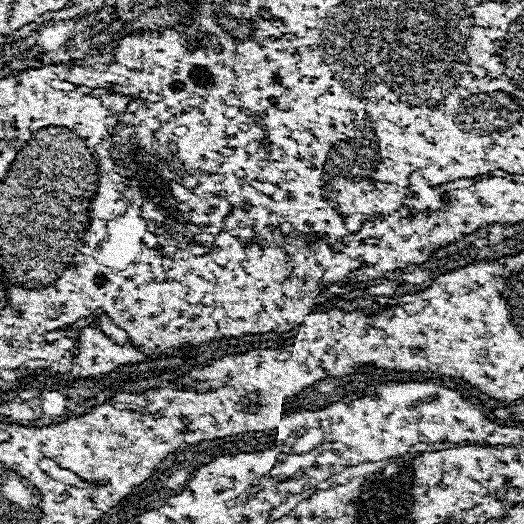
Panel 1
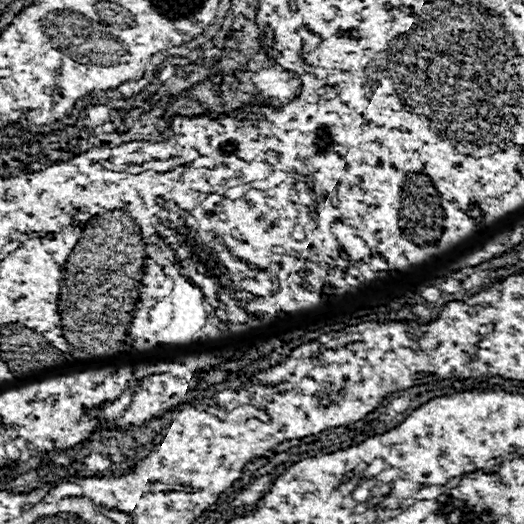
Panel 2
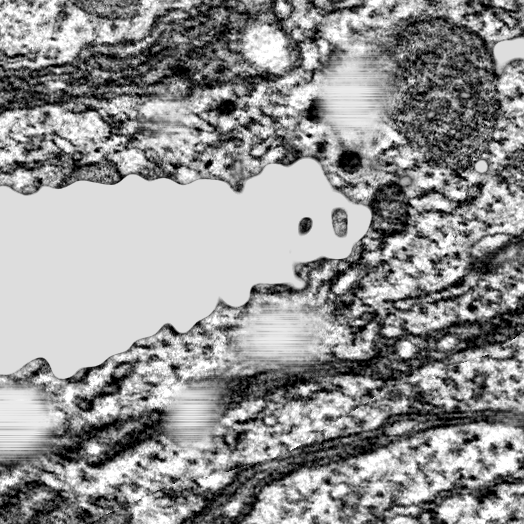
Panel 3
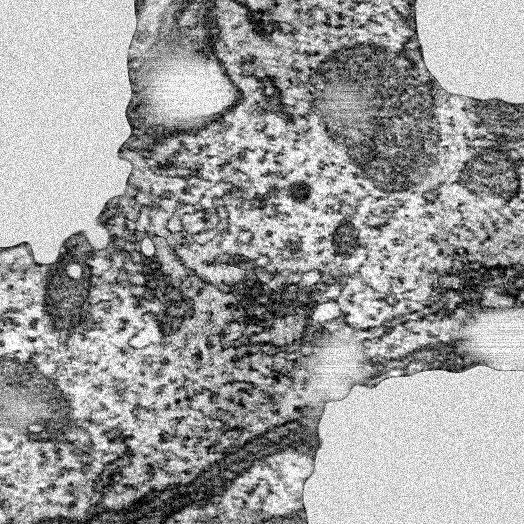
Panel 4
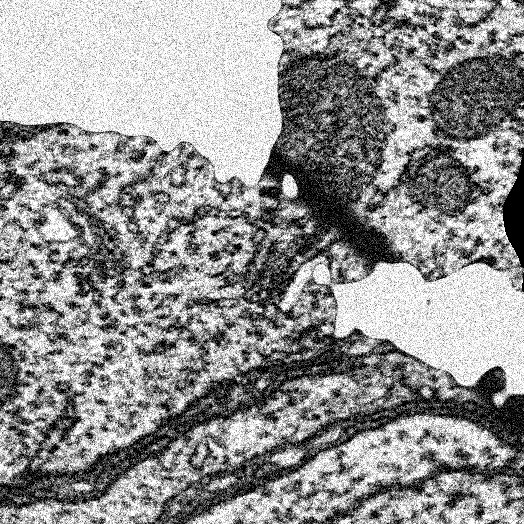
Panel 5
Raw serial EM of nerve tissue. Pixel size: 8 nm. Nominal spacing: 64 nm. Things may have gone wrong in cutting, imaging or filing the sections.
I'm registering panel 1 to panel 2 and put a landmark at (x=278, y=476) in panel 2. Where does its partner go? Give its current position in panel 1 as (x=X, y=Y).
(x=197, y=474)

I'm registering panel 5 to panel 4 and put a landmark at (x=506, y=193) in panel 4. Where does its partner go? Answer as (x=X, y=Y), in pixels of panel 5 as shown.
(x=451, y=202)

